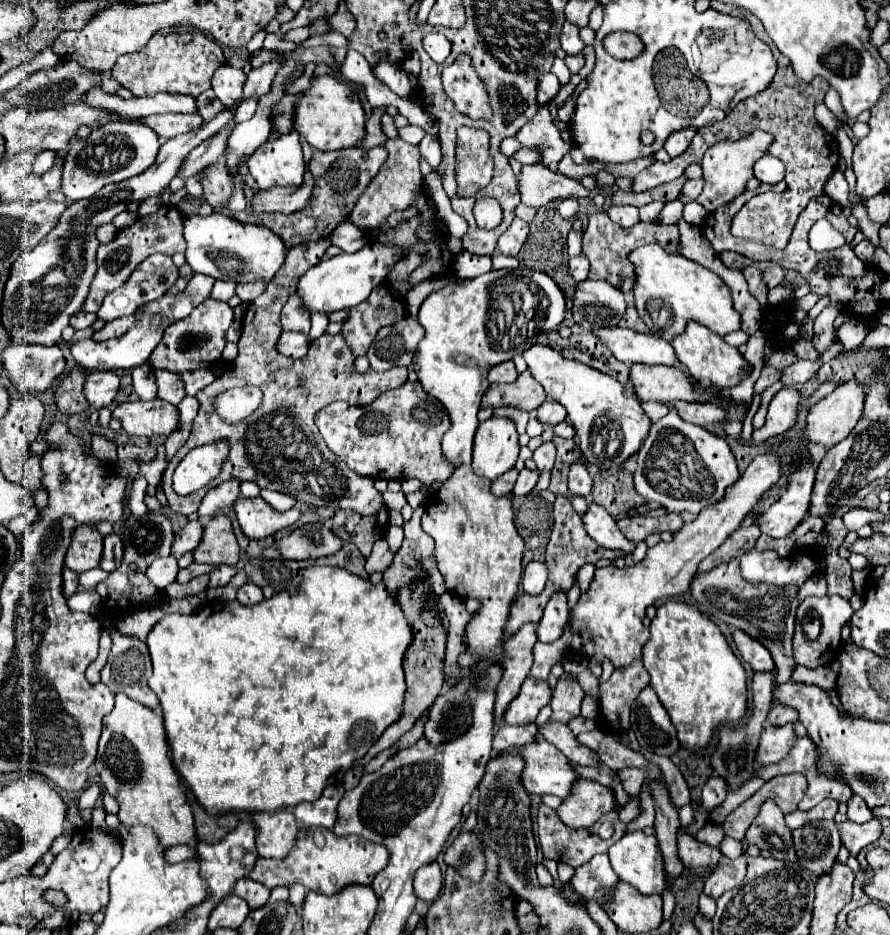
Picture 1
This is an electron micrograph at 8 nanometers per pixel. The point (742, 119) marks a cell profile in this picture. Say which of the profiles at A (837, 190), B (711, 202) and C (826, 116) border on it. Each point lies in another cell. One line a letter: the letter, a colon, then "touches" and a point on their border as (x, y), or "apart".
A: touches (828, 180)
B: touches (738, 140)
C: touches (818, 121)

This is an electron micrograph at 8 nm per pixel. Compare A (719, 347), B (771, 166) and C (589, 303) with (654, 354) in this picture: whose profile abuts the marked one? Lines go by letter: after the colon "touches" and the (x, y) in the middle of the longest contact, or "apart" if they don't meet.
A: touches (677, 356)
B: apart
C: touches (606, 327)

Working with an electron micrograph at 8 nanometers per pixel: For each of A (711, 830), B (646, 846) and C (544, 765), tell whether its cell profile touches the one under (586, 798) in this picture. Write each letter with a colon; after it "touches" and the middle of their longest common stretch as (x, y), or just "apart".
A: apart
B: apart
C: touches (571, 789)

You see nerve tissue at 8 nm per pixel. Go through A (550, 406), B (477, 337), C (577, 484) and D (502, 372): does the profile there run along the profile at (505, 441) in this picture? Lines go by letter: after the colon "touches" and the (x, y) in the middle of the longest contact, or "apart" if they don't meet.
A: apart
B: touches (473, 443)
C: apart
D: apart

